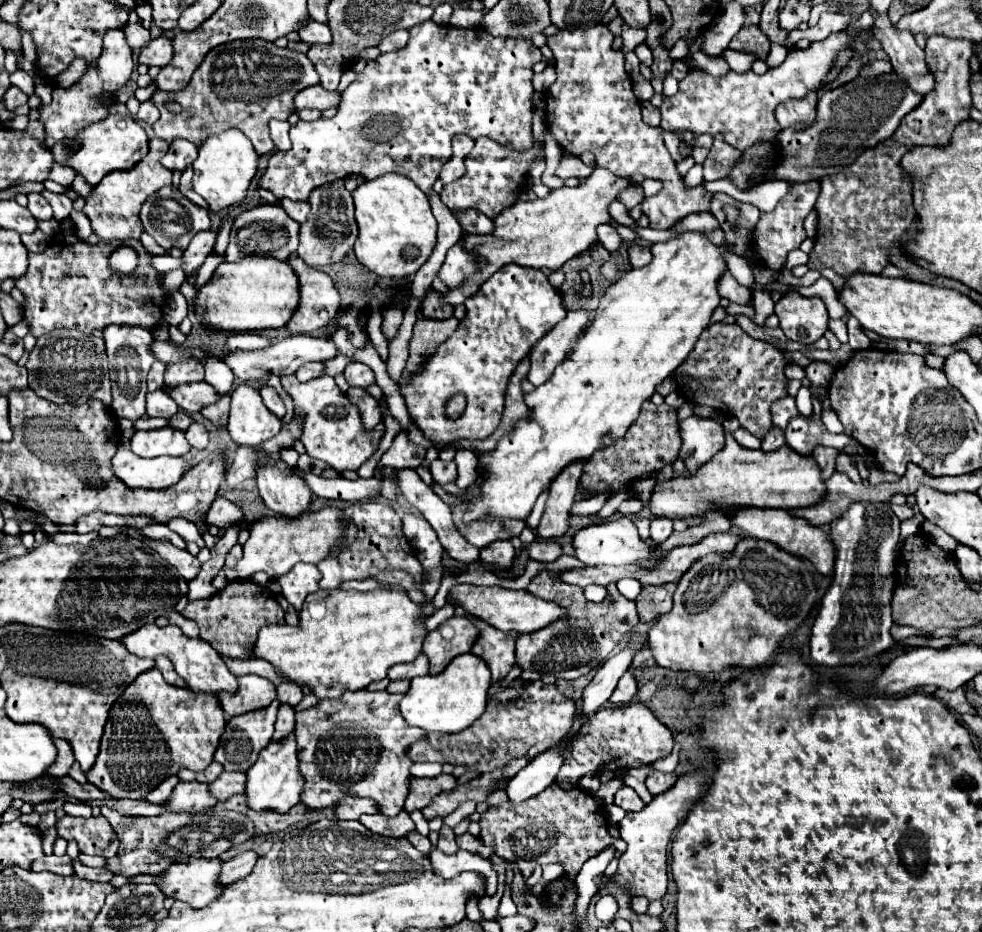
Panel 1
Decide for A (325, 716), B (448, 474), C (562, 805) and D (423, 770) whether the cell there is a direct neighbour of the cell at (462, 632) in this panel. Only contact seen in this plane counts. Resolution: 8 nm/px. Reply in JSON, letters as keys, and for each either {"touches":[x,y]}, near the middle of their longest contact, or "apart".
{"A":"apart","B":"apart","C":"apart","D":"apart"}

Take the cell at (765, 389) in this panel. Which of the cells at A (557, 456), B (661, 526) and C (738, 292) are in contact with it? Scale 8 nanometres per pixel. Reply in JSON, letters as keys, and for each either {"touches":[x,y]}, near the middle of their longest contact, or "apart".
{"A":{"touches":[692,350]},"B":"apart","C":"apart"}

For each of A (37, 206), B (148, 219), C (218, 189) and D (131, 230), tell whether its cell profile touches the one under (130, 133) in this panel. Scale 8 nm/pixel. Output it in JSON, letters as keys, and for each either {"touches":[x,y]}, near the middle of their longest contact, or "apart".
{"A":"apart","B":"apart","C":"apart","D":{"touches":[126,170]}}

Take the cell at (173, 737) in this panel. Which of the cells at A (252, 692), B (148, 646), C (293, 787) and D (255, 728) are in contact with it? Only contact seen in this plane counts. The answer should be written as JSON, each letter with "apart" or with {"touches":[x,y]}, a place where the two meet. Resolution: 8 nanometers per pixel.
{"A":{"touches":[220,705]},"B":{"touches":[200,692]},"C":"apart","D":{"touches":[220,738]}}

